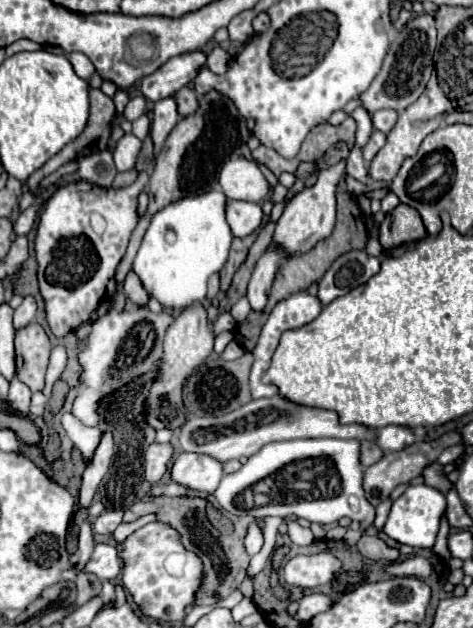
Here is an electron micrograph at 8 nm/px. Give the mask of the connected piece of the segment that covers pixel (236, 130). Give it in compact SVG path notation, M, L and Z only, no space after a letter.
M209 91L205 95L199 95L199 107L195 113L183 117L173 131L169 133L165 147L161 151L161 155L157 155L155 159L155 171L149 179L149 209L145 213L145 219L139 219L127 253L121 259L117 273L115 273L115 281L123 283L127 273L131 271L137 247L145 235L145 227L149 227L149 215L153 215L153 211L159 211L161 207L169 205L173 199L181 199L181 197L189 197L189 195L201 195L205 191L205 173L207 173L207 191L219 189L219 171L223 167L223 163L231 157L235 145L239 145L239 155L245 155L247 149L247 141L249 141L251 131L247 129L247 119L239 115L237 107L233 105L231 99L227 99L225 95L221 95L219 91Z

